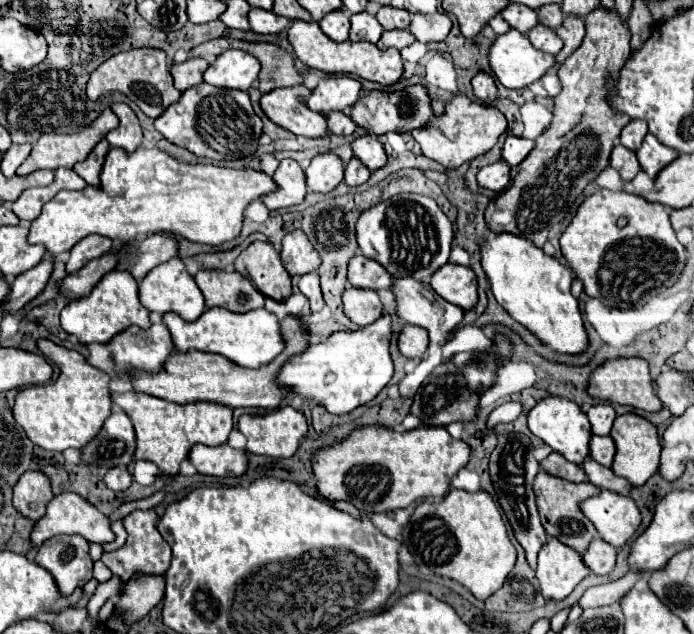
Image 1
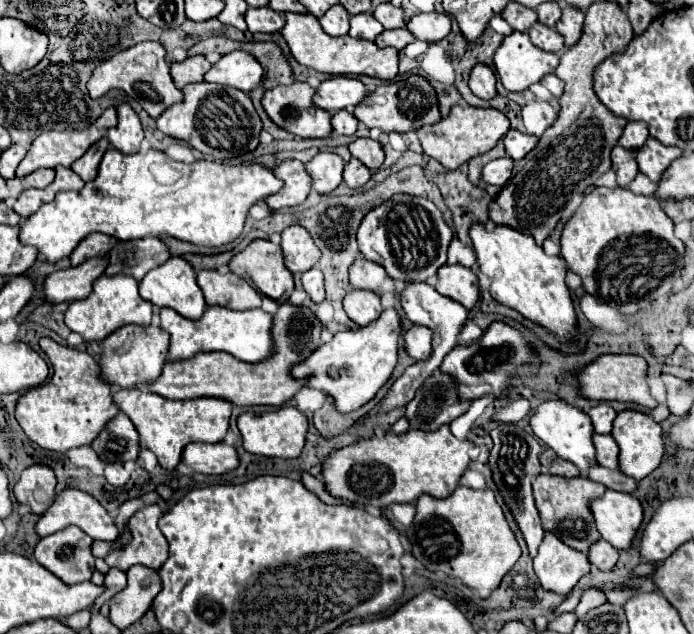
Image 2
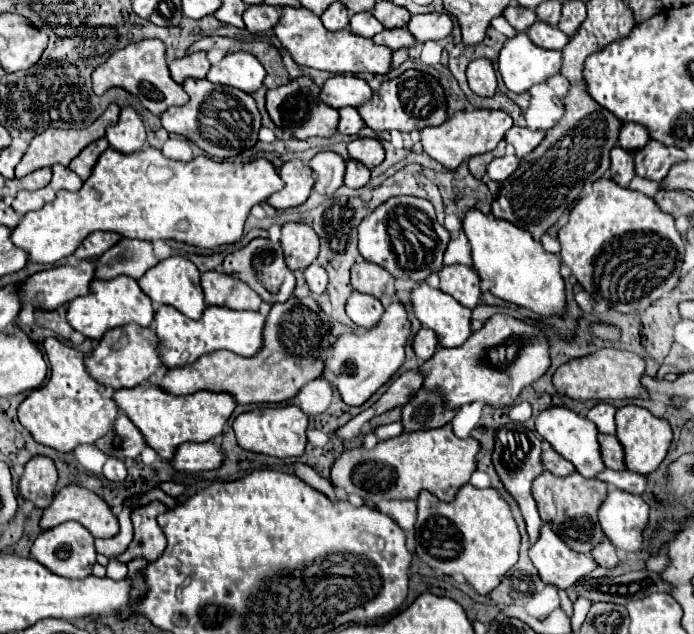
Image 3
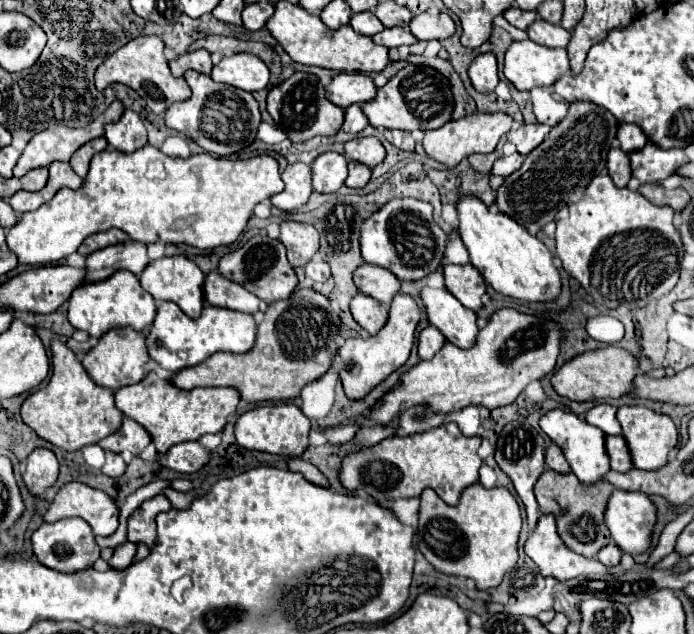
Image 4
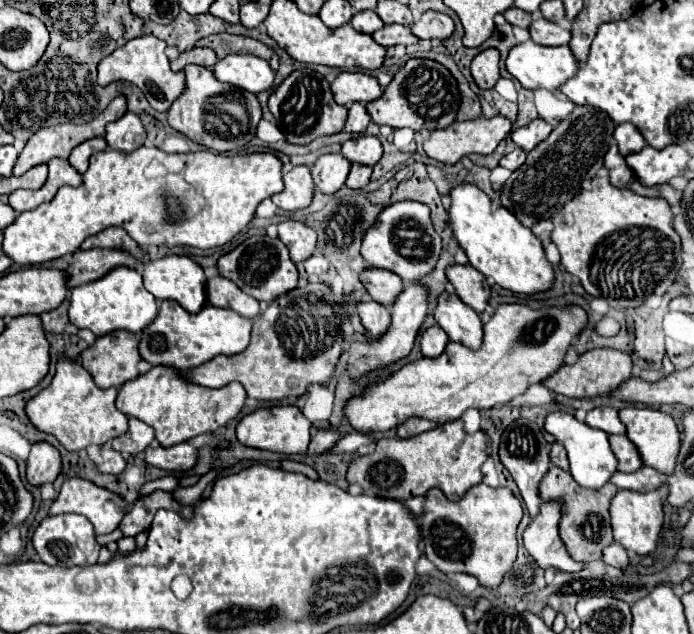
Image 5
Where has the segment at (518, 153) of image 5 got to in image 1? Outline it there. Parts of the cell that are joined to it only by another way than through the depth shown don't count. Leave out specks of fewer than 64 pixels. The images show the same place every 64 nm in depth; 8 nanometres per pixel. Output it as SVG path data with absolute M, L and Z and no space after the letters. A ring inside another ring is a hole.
M504 160L490 164L490 166L484 166L478 172L478 186L494 190L494 192L502 192L510 182L508 172L510 172L510 168L508 168L508 164L504 164Z

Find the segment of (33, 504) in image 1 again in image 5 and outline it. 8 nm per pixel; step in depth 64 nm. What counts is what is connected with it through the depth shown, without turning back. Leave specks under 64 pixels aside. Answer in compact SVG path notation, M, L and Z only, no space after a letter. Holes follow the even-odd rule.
M36 442L28 456L26 478L32 486L42 486L46 482L54 482L60 474L62 460L60 452L48 442Z

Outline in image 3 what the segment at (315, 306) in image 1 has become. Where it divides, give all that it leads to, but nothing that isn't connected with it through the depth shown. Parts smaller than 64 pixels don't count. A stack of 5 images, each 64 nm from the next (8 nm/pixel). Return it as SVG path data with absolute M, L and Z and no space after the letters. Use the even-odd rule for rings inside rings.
M316 262L310 264L310 266L304 270L304 278L306 278L308 288L310 288L310 292L312 292L314 296L324 294L326 284L328 284L328 274L326 274Z

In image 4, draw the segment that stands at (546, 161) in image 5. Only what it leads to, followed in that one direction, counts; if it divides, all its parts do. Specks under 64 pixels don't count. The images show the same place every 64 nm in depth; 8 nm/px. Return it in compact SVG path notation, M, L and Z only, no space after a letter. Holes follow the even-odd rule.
M574 100L566 118L550 130L546 140L534 148L524 158L524 164L498 188L498 210L514 218L532 236L536 236L548 222L556 218L556 214L568 204L568 196L574 194L584 180L588 184L590 178L606 168L606 156L616 140L616 130L618 120L608 110L600 110L600 106L586 100Z

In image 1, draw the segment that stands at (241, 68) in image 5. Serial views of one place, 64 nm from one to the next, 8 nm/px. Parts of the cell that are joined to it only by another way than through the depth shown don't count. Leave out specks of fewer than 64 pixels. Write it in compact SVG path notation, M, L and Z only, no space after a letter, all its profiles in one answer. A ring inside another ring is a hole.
M228 50L222 52L212 66L208 66L204 72L204 82L218 88L248 90L258 80L258 72L260 62L254 56L240 50Z

